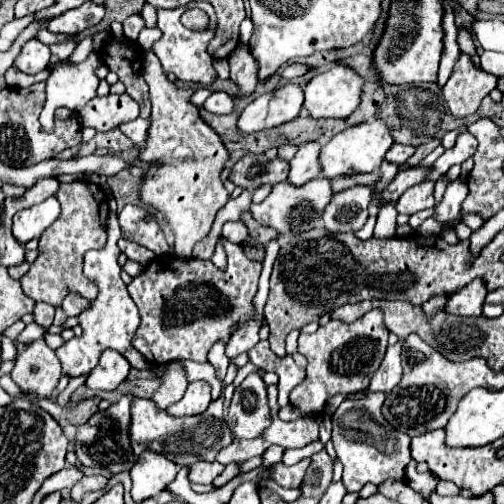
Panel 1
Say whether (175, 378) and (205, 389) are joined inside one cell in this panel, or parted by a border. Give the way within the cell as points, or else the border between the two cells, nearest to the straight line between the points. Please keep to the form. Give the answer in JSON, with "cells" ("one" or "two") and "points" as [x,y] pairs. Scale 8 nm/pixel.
{"cells":"two","points":[[167,409],[171,404],[174,404],[175,402],[181,400],[181,398],[185,395],[185,390],[187,389],[187,386],[190,384],[190,381]]}

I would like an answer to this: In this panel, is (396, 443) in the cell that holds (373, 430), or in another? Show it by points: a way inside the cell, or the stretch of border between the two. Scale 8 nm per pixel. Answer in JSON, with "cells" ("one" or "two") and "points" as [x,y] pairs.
{"cells":"one","points":[[385,436]]}

